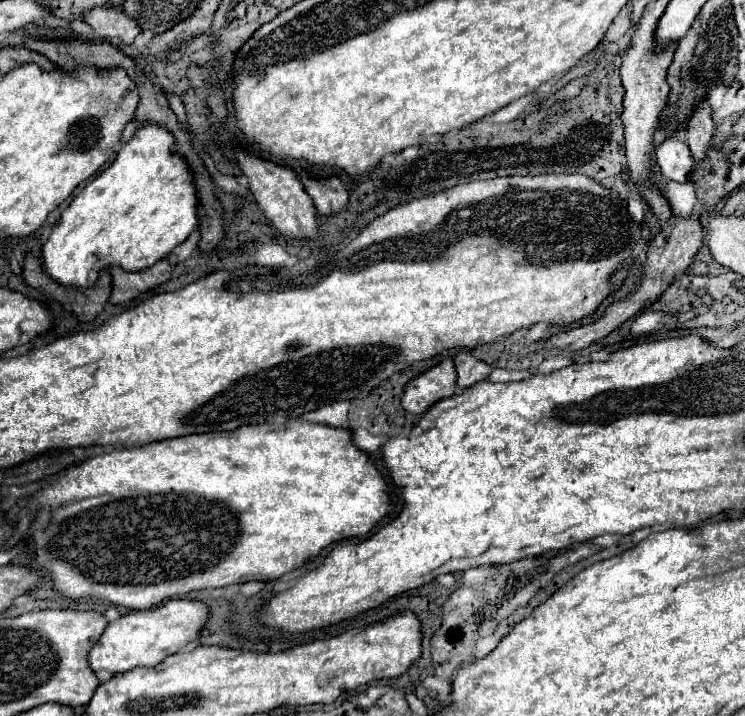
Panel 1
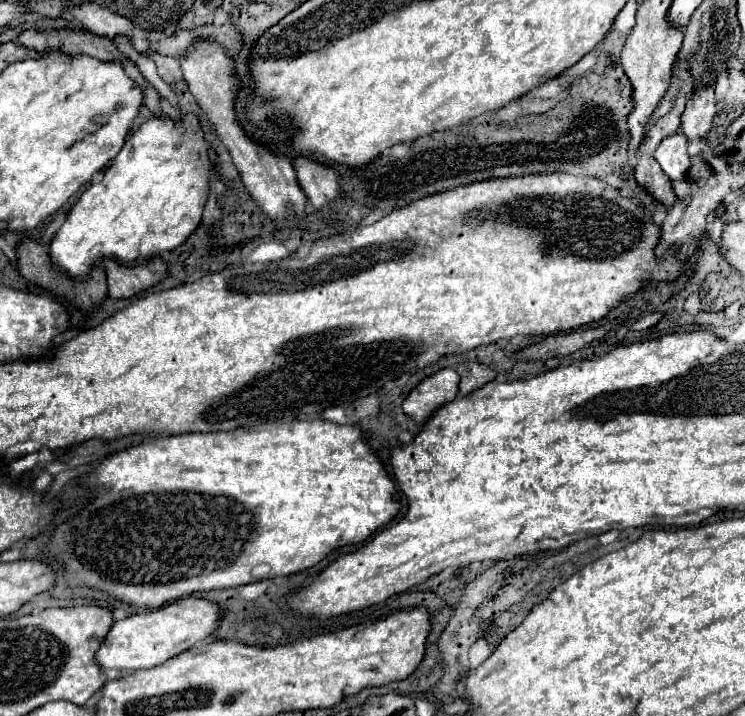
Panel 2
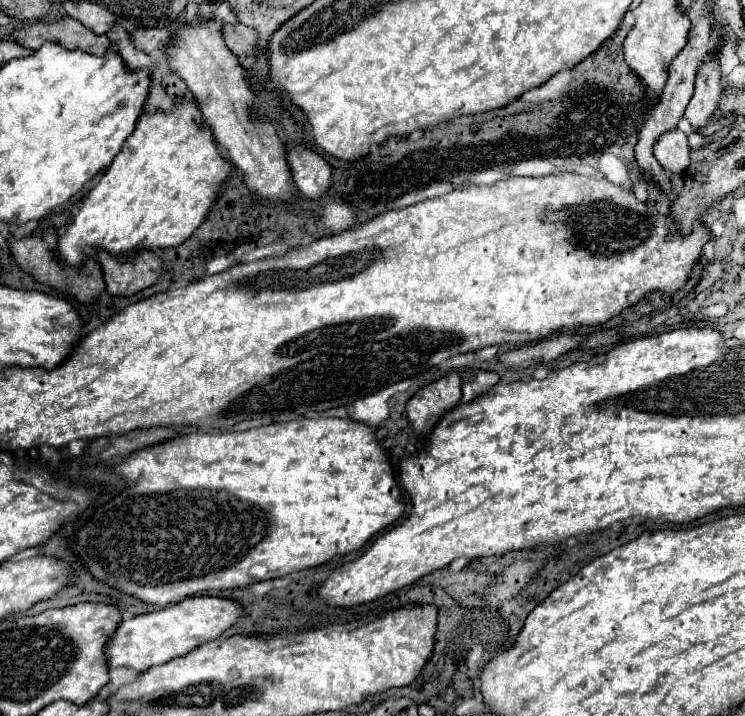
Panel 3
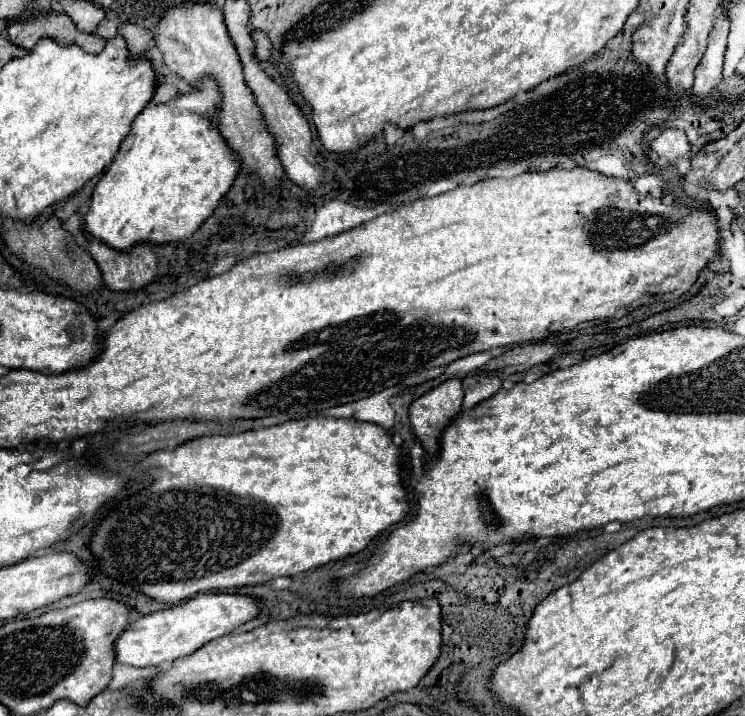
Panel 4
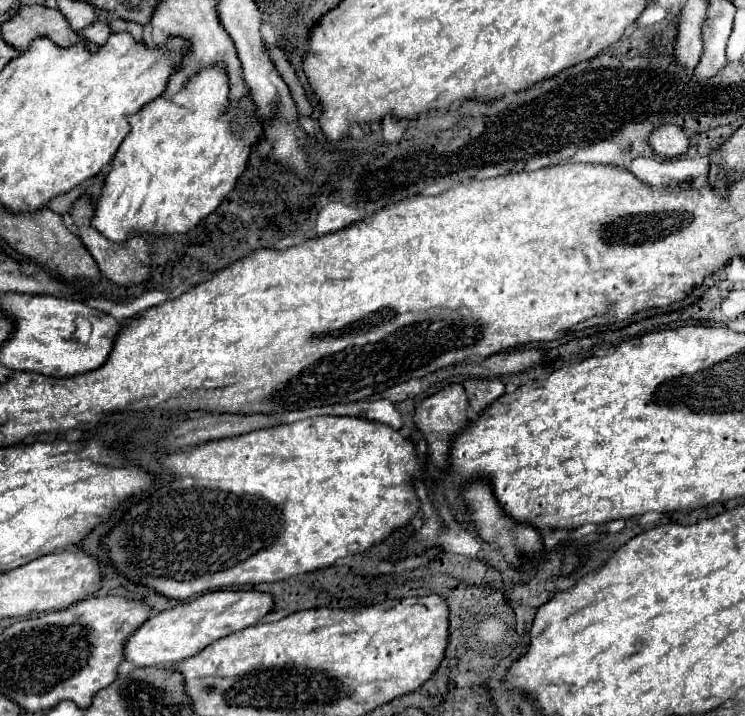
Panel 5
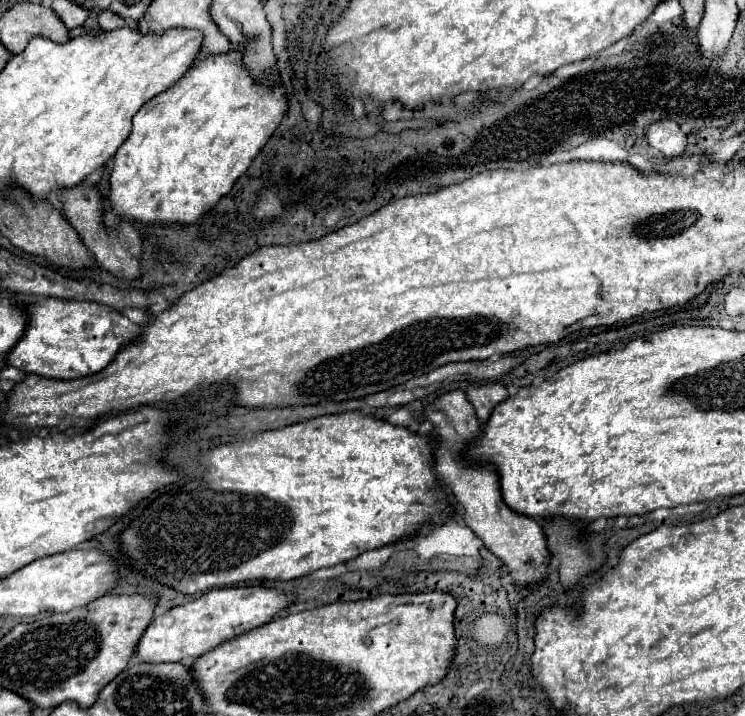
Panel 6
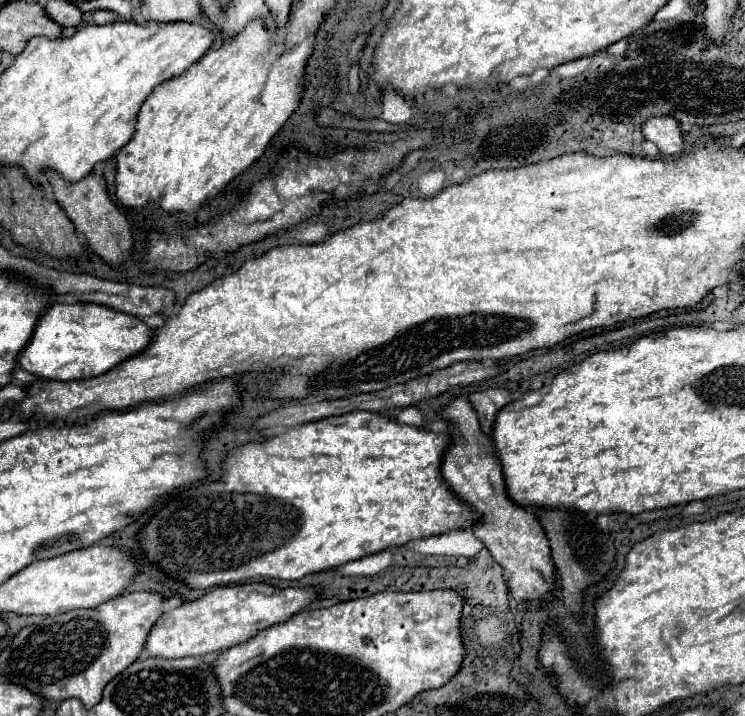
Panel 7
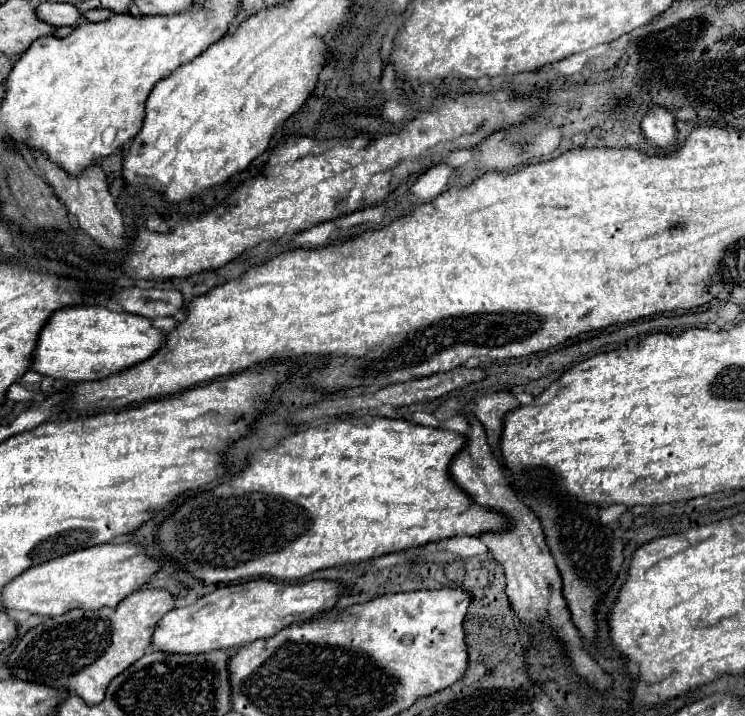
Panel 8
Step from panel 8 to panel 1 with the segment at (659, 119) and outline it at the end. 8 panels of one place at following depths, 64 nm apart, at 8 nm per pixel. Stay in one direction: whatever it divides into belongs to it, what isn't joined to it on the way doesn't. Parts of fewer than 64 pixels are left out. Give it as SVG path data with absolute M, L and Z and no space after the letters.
M676 136L666 138L656 148L656 160L662 168L662 174L674 182L688 182L694 170L694 158L688 150L688 144Z

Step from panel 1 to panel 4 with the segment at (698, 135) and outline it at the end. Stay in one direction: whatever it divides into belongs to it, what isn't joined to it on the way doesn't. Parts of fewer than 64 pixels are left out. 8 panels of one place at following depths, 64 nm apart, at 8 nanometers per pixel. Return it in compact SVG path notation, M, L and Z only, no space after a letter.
M718 8L712 38L708 40L708 50L696 68L696 80L694 80L694 96L696 98L702 98L702 100L708 98L722 82L726 36L728 36L728 22L724 22L724 18L720 18L720 8Z

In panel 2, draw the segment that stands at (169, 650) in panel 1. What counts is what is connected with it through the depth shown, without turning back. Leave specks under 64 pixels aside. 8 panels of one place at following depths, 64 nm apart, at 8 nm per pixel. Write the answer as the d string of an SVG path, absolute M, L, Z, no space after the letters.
M180 598L172 604L166 604L158 610L134 614L124 620L112 624L104 642L96 652L96 662L100 668L116 668L116 670L138 670L138 668L154 668L168 658L188 650L192 644L208 638L218 628L220 608L214 602L202 598Z

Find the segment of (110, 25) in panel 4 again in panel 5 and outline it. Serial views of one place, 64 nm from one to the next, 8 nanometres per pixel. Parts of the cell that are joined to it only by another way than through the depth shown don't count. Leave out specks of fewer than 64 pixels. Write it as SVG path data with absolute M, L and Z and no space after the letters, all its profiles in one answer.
M98 20L98 22L94 22L92 28L88 26L88 30L82 30L80 34L82 34L84 38L96 42L96 44L104 44L104 40L112 34L112 30L108 28L108 22L106 22L106 20Z

